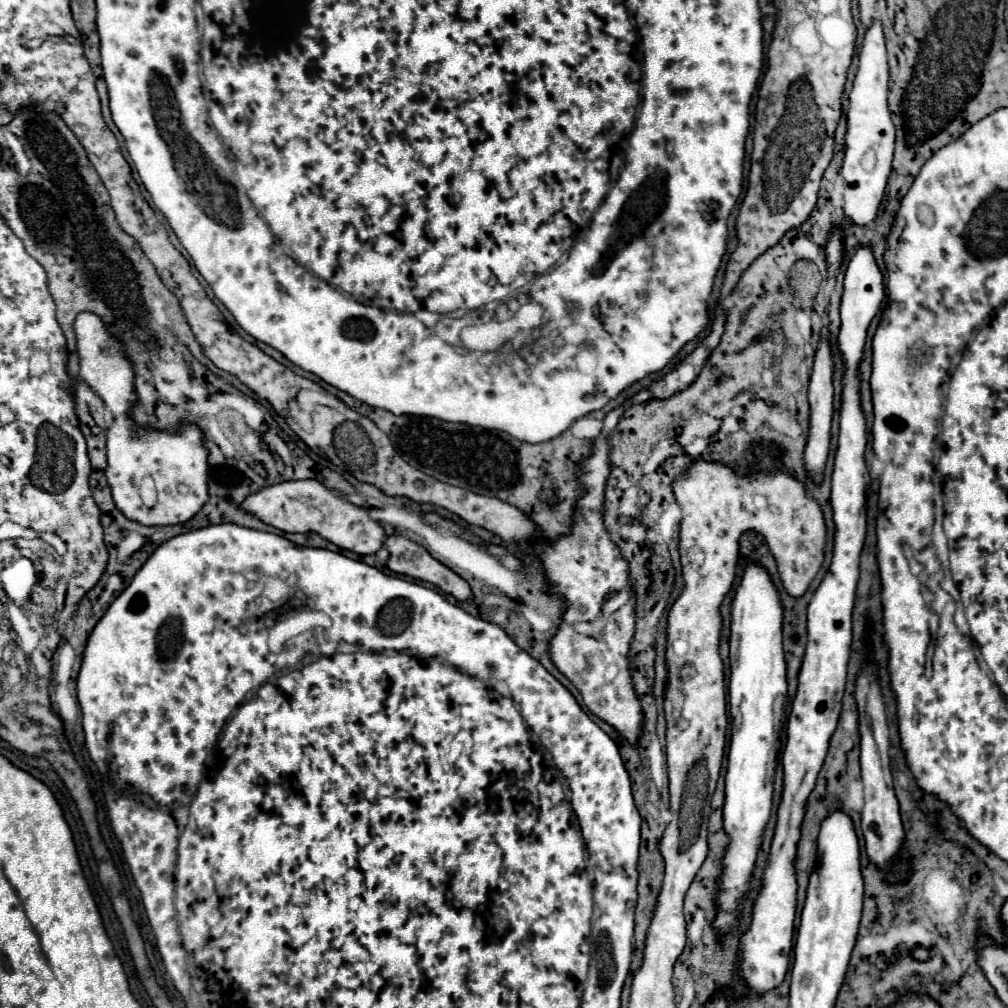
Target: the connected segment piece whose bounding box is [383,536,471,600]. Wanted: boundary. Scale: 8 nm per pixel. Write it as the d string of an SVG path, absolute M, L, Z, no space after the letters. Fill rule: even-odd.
M389 536L383 544L389 550L387 568L391 572L429 582L439 590L451 594L457 600L471 598L469 584L459 578L453 570L437 562L423 546L403 536Z

